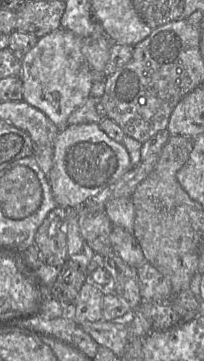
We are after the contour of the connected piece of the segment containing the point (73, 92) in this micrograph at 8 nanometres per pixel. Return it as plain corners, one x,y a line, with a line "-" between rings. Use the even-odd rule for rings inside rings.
59,28
43,37
40,37
36,43
36,45
29,50
26,55
23,57
21,62
21,79
23,82
23,101
28,103
29,105
37,108
41,112
43,112
55,125
58,127
69,126
66,125
66,122
69,116
75,111
78,107
86,102
86,100
90,97
90,92
93,86
93,72
90,69
90,66
80,51
80,39
85,37
78,37
72,31

